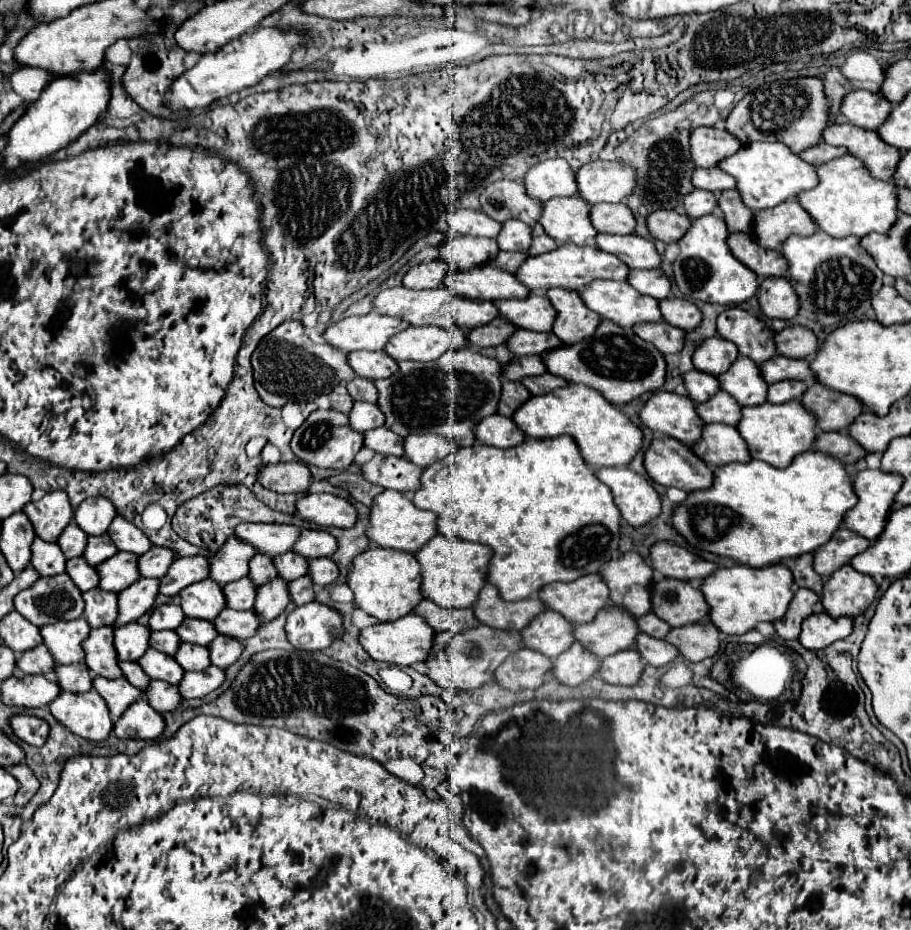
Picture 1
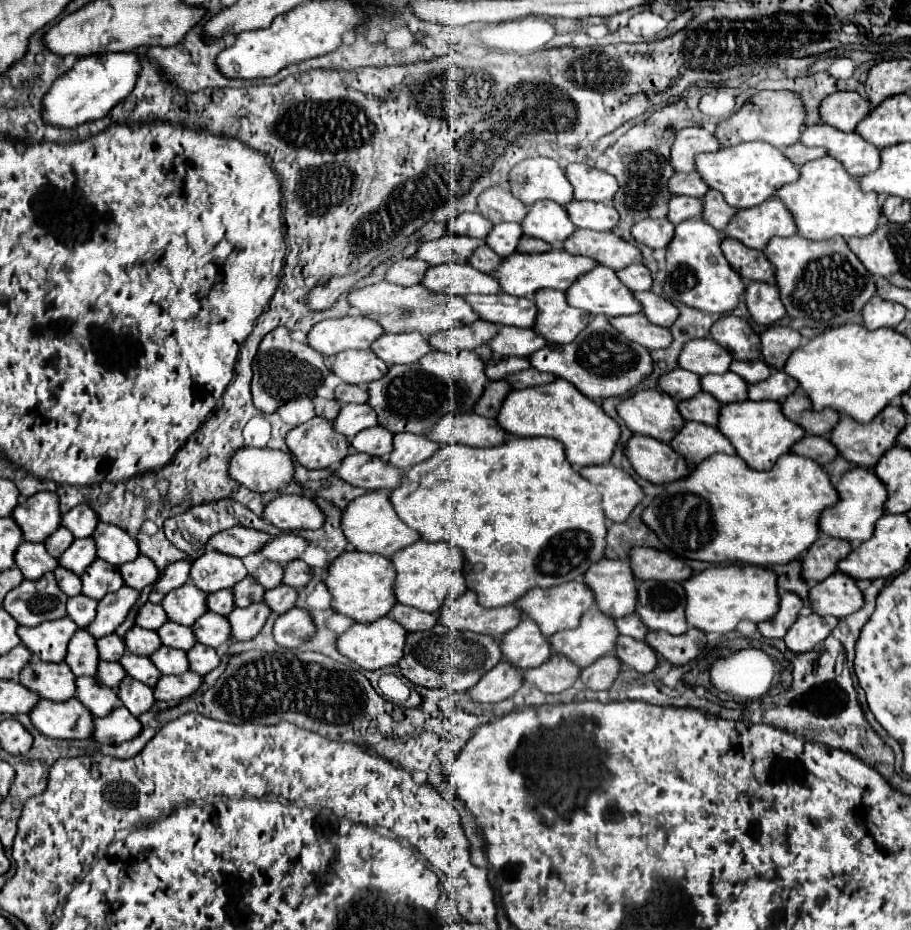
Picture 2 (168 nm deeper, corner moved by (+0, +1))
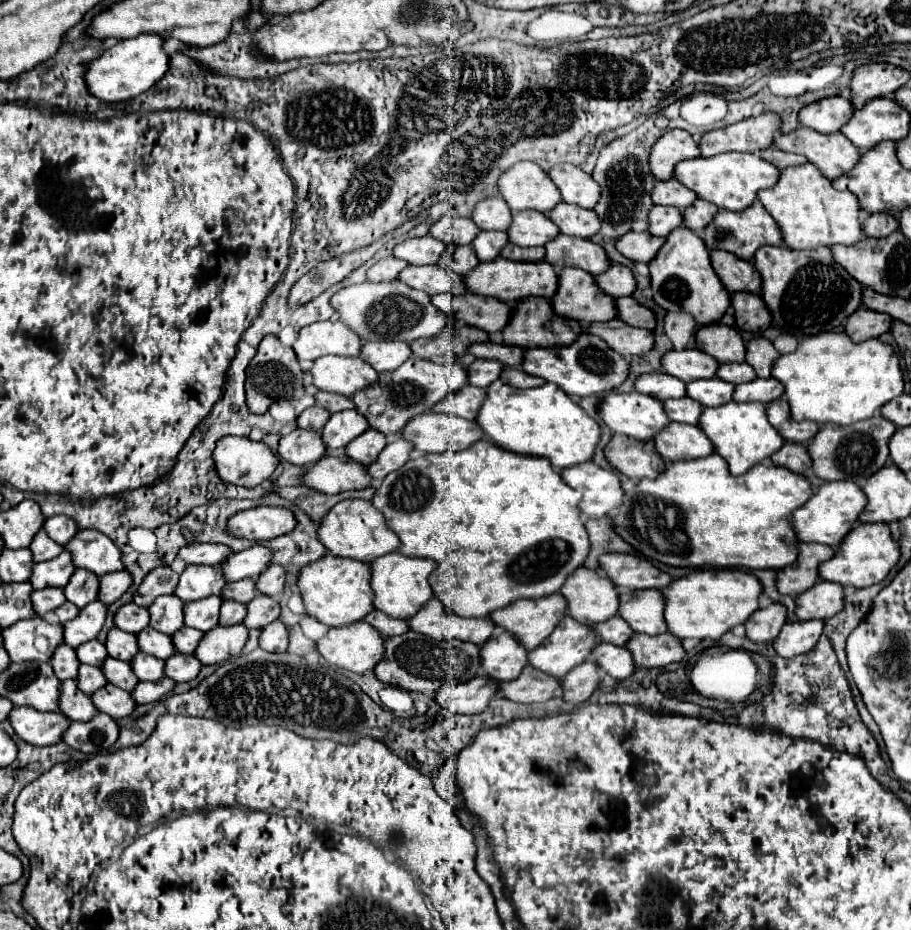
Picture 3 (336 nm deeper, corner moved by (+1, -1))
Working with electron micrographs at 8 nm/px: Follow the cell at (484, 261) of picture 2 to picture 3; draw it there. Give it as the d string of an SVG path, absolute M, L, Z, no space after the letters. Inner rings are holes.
M455 246L453 252L451 252L449 262L447 262L445 256L441 256L441 260L439 260L439 266L443 266L443 268L449 266L449 270L453 274L459 274L459 276L463 276L465 272L473 270L477 264L479 264L479 260L477 260L477 256L473 256L471 246Z

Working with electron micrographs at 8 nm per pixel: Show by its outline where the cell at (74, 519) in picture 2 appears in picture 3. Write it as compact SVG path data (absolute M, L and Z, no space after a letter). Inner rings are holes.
M51 516L47 518L47 524L43 524L43 530L57 544L65 544L65 540L69 540L73 532L77 532L77 526L67 516Z

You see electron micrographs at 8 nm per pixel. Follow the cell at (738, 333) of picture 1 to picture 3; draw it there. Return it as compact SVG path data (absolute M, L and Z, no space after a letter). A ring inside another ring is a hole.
M723 324L701 326L695 334L697 348L713 356L717 362L745 362L745 344L741 334Z

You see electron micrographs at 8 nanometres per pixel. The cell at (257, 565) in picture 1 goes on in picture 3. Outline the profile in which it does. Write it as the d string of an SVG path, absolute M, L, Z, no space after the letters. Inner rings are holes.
M225 600L219 614L219 626L233 626L243 622L245 618L245 604L233 604L231 600Z

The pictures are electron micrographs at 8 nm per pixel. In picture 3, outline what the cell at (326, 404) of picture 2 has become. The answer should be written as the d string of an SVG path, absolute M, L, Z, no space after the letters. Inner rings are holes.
M311 406L307 410L301 412L301 416L297 418L297 428L303 430L321 430L325 426L325 420L329 420L329 412L325 412L325 408L321 410L319 406Z

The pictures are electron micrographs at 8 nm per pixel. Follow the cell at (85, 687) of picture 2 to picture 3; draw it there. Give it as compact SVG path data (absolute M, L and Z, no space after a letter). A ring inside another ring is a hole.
M63 680L59 694L59 712L65 714L65 718L71 722L85 722L91 720L97 710L93 708L89 696L77 692L75 680Z

